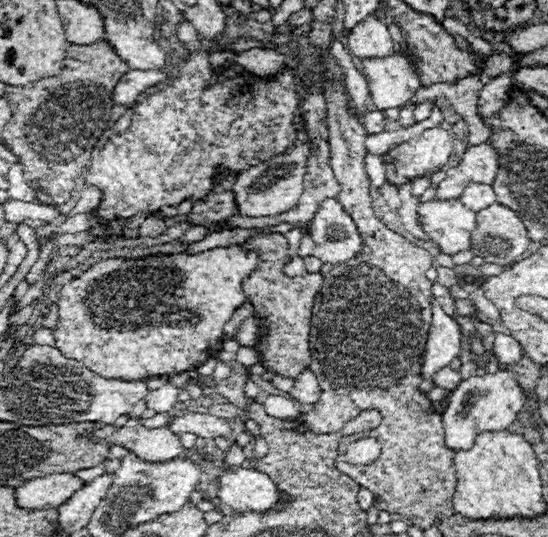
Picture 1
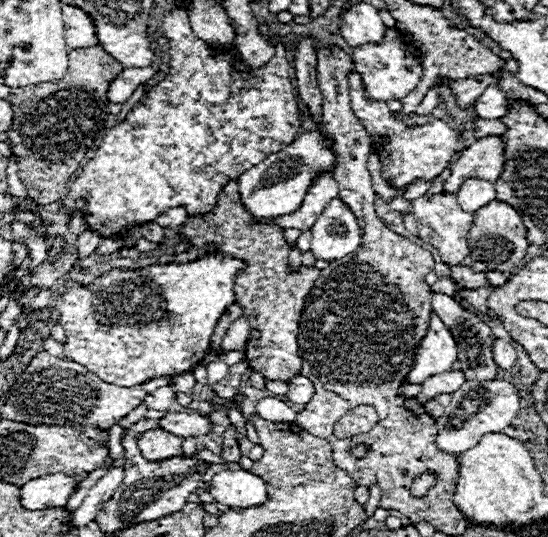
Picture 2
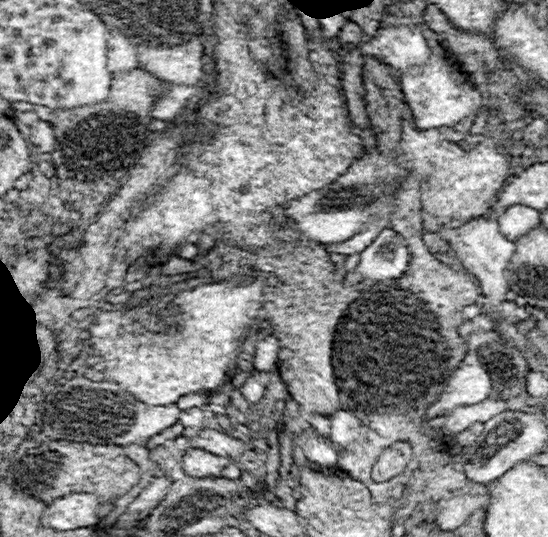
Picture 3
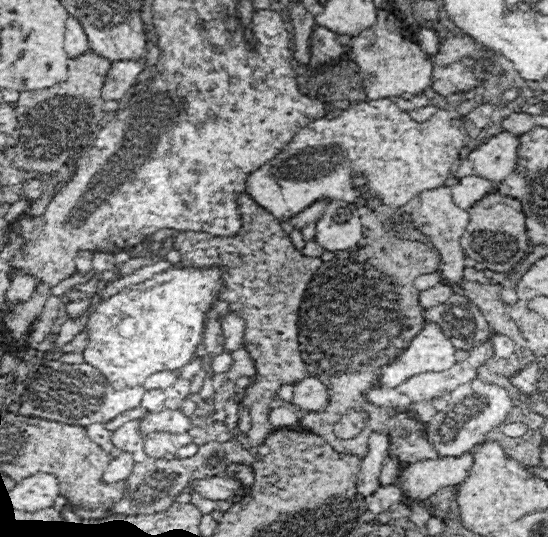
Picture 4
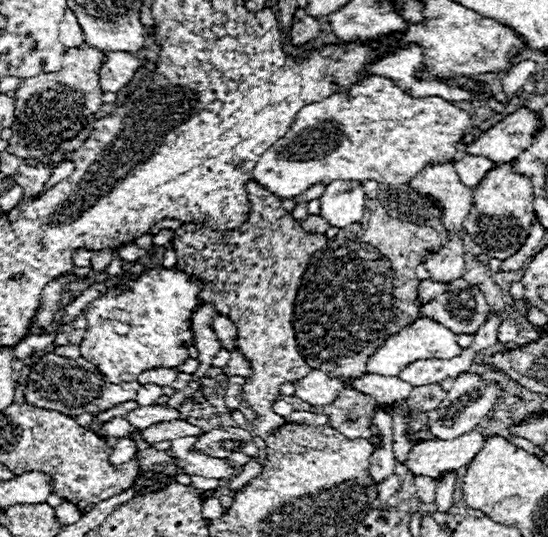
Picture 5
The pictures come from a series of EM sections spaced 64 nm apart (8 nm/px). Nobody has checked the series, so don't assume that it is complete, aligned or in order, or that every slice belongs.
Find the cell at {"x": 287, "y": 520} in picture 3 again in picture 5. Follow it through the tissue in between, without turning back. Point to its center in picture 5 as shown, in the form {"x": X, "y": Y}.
{"x": 196, "y": 463}

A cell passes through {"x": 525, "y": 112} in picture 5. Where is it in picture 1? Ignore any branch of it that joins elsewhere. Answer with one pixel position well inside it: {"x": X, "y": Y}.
{"x": 481, "y": 165}

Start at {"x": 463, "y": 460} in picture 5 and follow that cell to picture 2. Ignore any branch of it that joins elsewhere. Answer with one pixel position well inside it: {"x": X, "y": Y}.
{"x": 422, "y": 485}

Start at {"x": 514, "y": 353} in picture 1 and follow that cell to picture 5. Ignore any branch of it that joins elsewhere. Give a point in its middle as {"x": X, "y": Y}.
{"x": 508, "y": 332}

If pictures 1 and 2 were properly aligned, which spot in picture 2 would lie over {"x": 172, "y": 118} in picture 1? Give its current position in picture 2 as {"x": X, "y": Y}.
{"x": 170, "y": 117}

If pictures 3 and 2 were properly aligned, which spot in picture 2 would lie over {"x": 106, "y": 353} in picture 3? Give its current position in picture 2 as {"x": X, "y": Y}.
{"x": 77, "y": 333}

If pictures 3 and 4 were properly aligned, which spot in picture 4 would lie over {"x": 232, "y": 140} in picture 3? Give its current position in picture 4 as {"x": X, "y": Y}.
{"x": 183, "y": 120}

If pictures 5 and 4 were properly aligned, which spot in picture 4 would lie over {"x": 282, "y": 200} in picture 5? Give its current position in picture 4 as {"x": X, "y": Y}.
{"x": 281, "y": 218}

